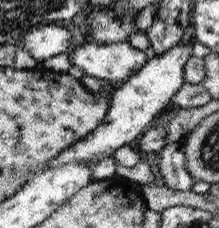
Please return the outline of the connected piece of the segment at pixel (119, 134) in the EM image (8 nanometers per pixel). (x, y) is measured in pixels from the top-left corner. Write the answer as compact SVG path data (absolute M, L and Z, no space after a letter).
M191 34L185 40L166 52L154 54L133 75L124 82L116 85L111 93L107 111L102 123L91 133L88 133L81 141L75 141L71 148L63 153L57 153L55 159L51 159L43 170L55 168L68 162L91 162L91 160L103 160L113 150L132 142L137 135L146 131L159 114L168 109L170 97L181 87L184 82L182 71L187 58L191 56L192 43L195 40Z

